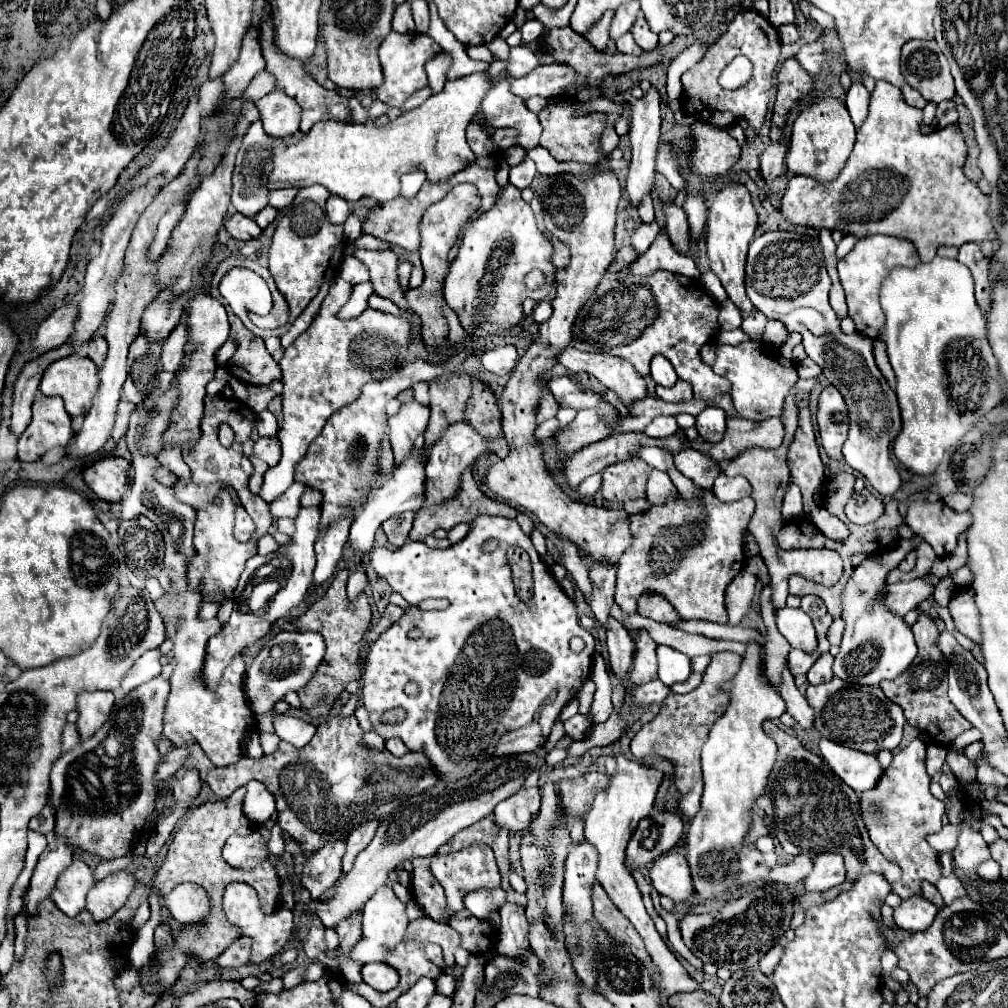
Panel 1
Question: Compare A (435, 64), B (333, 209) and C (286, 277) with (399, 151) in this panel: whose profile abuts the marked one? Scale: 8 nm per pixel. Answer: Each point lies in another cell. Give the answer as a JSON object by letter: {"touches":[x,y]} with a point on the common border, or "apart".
{"A":{"touches":[441,89]},"B":{"touches":[341,198]},"C":{"touches":[317,184]}}

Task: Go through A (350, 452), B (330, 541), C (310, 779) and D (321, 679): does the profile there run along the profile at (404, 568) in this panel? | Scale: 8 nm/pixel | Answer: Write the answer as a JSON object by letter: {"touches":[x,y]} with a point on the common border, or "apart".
{"A":"apart","B":"apart","C":{"touches":[429,760]},"D":{"touches":[360,663]}}

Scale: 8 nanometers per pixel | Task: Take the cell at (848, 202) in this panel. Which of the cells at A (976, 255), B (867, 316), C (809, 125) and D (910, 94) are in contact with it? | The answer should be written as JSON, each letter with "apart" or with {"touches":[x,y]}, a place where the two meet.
{"A":{"touches":[968,242]},"B":{"touches":[897,238]},"C":{"touches":[839,171]},"D":{"touches":[907,102]}}

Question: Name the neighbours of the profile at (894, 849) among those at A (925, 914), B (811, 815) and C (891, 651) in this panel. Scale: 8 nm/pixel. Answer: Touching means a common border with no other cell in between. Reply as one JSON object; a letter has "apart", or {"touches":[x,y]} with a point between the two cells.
{"A":{"touches":[911,896]},"B":{"touches":[875,845]},"C":"apart"}

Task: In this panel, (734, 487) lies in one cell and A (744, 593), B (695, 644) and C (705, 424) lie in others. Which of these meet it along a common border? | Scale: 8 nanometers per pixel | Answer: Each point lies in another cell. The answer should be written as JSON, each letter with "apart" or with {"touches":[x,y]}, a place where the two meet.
{"A":"apart","B":"apart","C":"apart"}

